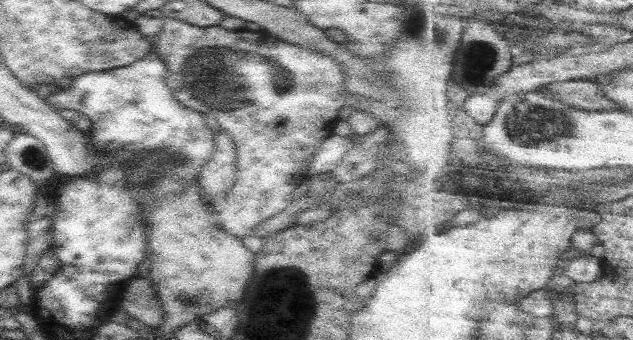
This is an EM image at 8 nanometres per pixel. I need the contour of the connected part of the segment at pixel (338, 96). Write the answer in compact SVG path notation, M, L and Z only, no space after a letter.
M165 18L159 41L154 46L154 50L162 55L163 61L169 66L167 75L167 86L173 90L173 96L183 105L191 110L199 111L205 117L215 117L213 123L219 123L224 131L234 140L238 154L238 172L235 183L228 193L224 209L219 213L220 227L237 237L253 235L253 229L261 225L267 219L279 214L291 205L294 200L294 193L302 179L307 175L309 164L319 147L334 133L334 127L339 120L339 112L346 105L349 95L347 94L347 75L343 72L343 66L329 55L323 55L316 51L311 51L307 47L301 47L278 38L265 29L252 31L247 28L229 31L221 24L211 27L199 27L193 23L187 23L181 19Z

